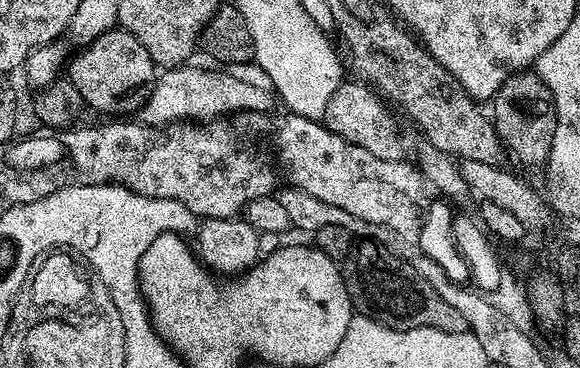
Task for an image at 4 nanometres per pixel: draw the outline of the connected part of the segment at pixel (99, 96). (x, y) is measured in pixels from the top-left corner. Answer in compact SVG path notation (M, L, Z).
M117 26L111 28L106 34L102 34L98 38L94 38L94 42L90 42L83 50L66 64L67 79L72 81L78 93L81 94L83 103L93 108L96 112L105 112L108 118L124 118L129 114L135 114L137 110L150 98L153 94L153 85L157 81L157 64L150 58L150 54L146 50L146 46L142 46L142 42L138 42L138 38L134 38L134 34L124 31L123 28Z

